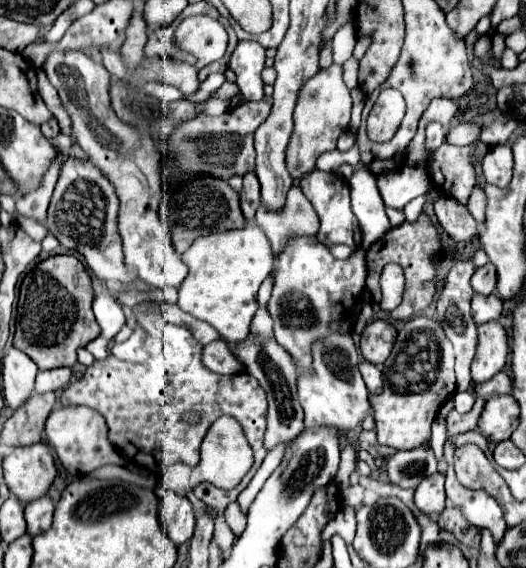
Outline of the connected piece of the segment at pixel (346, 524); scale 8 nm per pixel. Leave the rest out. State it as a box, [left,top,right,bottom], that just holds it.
[322,507,356,546]

